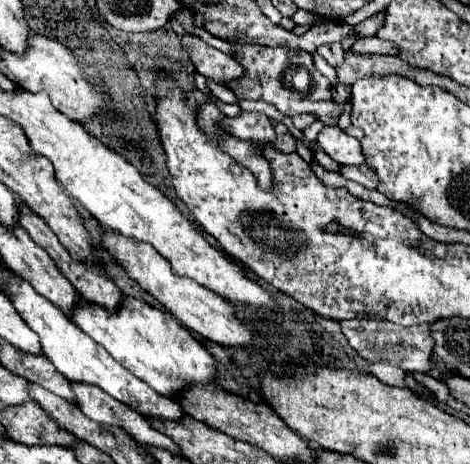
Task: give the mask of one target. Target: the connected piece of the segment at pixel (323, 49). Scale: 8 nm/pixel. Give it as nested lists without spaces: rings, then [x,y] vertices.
[[[327,43],[327,45],[321,45],[321,47],[317,49],[317,53],[319,53],[331,67],[343,65],[343,55],[345,55],[345,51],[343,51],[341,43]]]

